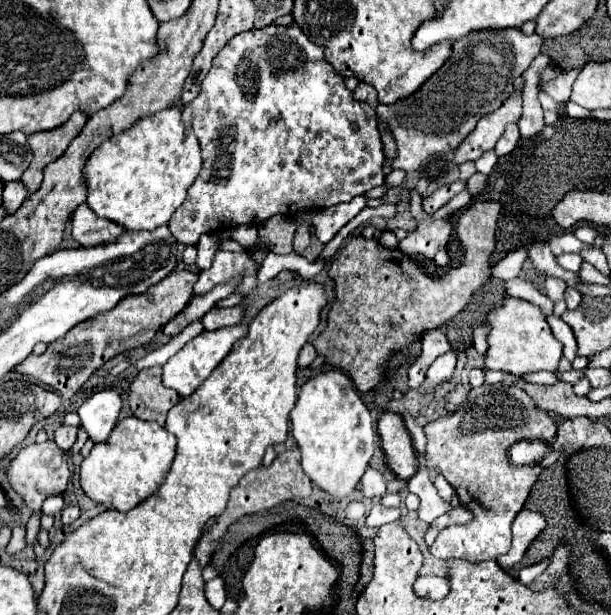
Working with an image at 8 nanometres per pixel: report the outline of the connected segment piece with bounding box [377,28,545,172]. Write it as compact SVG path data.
M519 28L475 32L475 36L453 44L451 56L419 90L395 104L379 104L377 122L387 124L397 144L391 168L405 172L417 170L425 160L455 150L483 116L495 112L511 96L513 80L527 70L543 42L545 38L541 34L525 36Z

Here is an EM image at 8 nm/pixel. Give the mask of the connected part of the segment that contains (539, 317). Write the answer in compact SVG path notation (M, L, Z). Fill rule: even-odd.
M503 296L503 302L491 308L485 316L485 326L489 328L487 334L487 354L485 354L485 368L503 370L509 374L529 374L539 370L557 370L561 360L563 344L555 340L551 328L539 310L539 306L529 304L519 298Z

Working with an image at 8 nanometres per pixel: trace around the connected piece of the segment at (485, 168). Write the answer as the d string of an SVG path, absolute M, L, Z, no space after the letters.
M489 150L489 152L485 152L475 164L477 164L477 172L483 172L483 174L491 174L491 170L493 170L493 166L495 166L495 162L497 162L497 154L493 152L493 150Z

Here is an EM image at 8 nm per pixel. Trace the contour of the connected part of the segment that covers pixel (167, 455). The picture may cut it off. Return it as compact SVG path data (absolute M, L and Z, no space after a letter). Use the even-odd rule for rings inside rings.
M127 416L117 422L111 436L103 444L95 444L81 464L83 492L101 504L111 504L115 510L131 510L151 496L169 474L175 456L175 436L155 422L143 422Z

